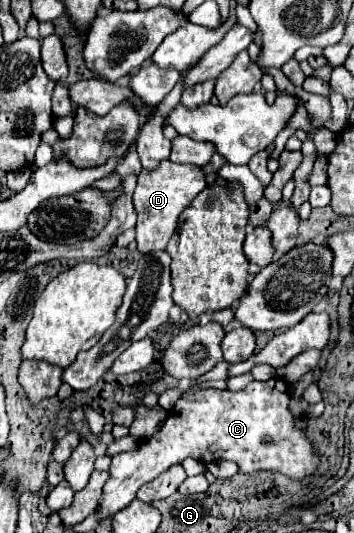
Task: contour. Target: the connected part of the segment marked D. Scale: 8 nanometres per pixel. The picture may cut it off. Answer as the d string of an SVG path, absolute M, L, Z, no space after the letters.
M161 161L153 171L143 169L137 179L137 189L133 193L133 205L137 211L137 225L135 225L135 241L137 251L147 255L153 251L163 251L177 229L179 213L199 191L207 187L205 173L195 165L179 165L171 161Z

